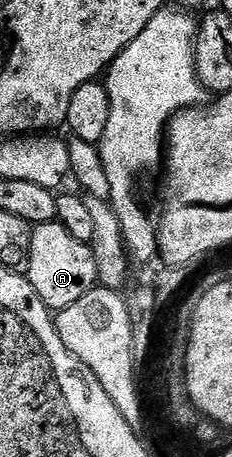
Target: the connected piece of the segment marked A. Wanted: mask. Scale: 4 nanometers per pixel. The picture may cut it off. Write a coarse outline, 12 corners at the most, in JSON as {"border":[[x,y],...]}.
{"border":[[33,225],[25,277],[55,313],[98,284],[90,244]]}

